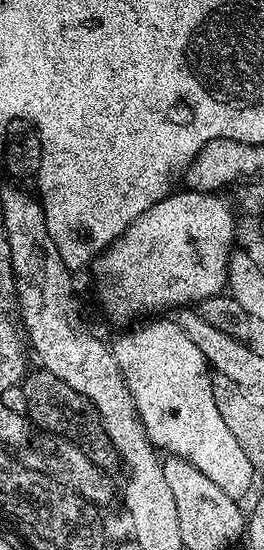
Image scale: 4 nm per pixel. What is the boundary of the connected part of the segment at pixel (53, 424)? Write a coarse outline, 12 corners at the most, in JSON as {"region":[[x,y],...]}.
{"region":[[48,372],[21,387],[34,427],[79,445],[98,468],[116,467],[115,447],[91,403]]}

